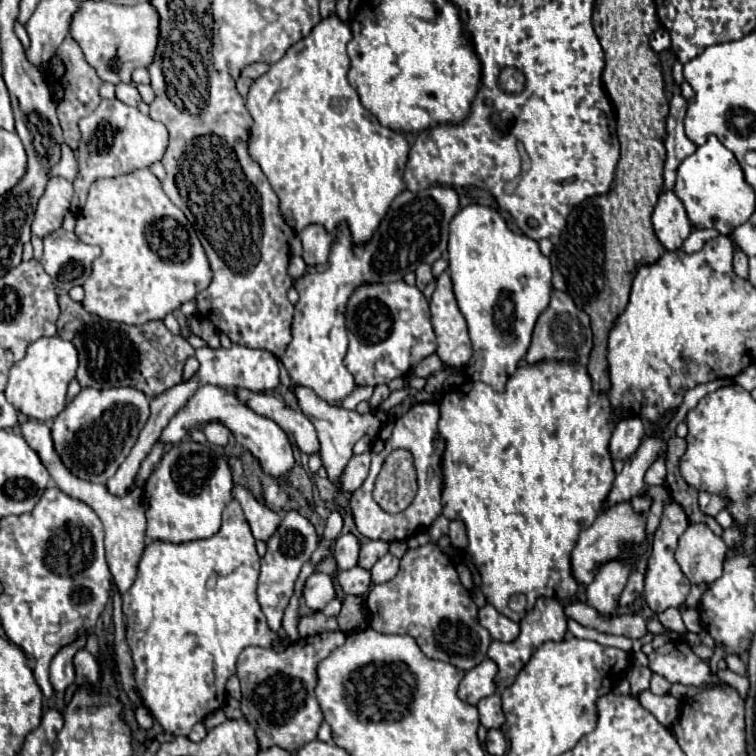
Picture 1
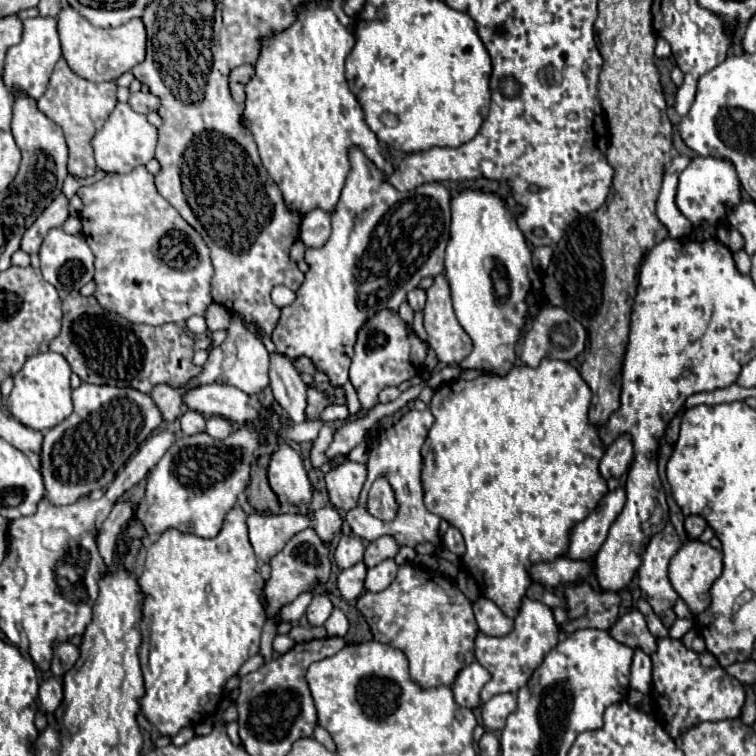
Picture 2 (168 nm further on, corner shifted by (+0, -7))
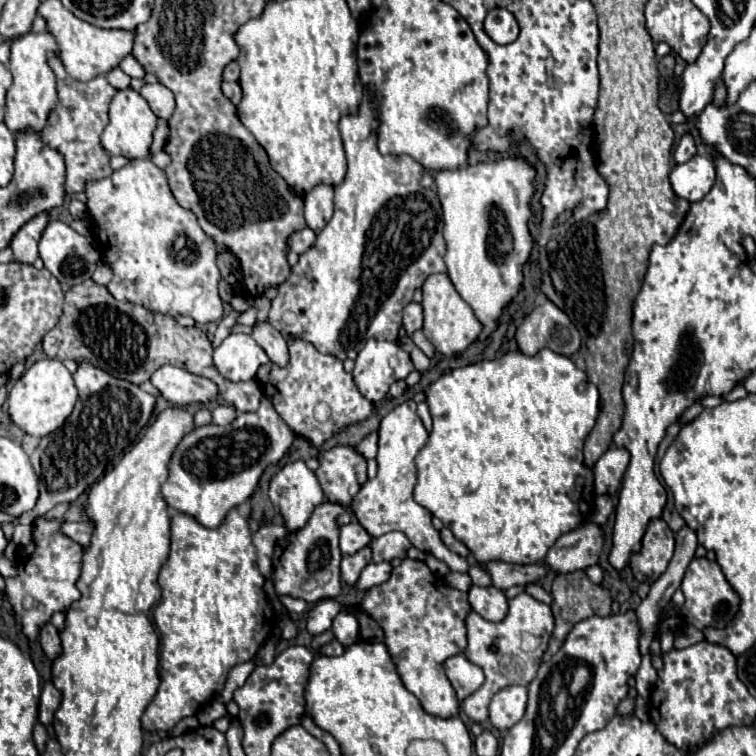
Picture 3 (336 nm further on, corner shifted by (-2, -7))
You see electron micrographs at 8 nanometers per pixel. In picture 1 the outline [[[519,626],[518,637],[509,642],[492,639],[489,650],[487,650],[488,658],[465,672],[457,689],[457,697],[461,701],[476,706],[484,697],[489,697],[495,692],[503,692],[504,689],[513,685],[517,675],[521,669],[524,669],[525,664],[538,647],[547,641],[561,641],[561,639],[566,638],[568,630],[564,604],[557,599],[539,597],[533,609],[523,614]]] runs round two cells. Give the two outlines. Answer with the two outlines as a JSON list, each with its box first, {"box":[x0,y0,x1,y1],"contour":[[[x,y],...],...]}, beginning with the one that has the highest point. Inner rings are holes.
[{"box":[487,597,568,692],"contour":[[[539,597],[533,609],[523,614],[519,626],[520,632],[513,641],[503,642],[492,639],[489,650],[487,650],[488,659],[494,661],[498,668],[494,679],[496,692],[503,692],[504,689],[513,685],[517,675],[521,672],[521,669],[524,669],[525,664],[538,647],[541,647],[547,641],[561,641],[561,639],[566,638],[568,630],[564,604],[557,599]]]},{"box":[457,659,497,706],"contour":[[[491,659],[481,661],[465,672],[458,685],[457,697],[464,703],[476,706],[484,697],[493,695],[496,692],[494,679],[497,671],[497,664]]]}]

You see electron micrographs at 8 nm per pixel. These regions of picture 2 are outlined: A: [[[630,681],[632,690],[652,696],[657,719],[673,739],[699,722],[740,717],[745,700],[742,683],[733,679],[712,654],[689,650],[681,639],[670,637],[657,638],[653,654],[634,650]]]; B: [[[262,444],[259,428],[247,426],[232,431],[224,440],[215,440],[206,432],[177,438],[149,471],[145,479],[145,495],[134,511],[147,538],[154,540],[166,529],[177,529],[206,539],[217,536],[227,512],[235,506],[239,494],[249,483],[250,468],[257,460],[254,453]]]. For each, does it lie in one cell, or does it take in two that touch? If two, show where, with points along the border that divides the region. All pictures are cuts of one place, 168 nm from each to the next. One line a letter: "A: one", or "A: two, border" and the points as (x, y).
A: two, border (650, 655), (651, 690), (649, 693)
B: one

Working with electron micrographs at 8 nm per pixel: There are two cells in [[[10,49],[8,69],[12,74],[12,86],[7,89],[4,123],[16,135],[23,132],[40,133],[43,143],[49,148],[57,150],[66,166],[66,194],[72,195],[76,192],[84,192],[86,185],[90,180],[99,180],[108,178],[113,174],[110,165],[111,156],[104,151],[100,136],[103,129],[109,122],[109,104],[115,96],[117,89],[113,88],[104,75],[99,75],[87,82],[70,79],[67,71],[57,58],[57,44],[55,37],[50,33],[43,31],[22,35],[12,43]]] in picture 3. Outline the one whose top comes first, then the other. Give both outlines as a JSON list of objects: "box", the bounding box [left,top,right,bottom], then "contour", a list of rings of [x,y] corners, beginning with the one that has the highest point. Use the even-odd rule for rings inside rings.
[{"box":[4,31,58,135],"contour":[[[29,31],[12,44],[7,66],[12,74],[12,86],[7,89],[4,123],[16,135],[23,132],[41,133],[58,103],[55,73],[47,65],[50,55],[57,53],[55,37],[46,31]]]},{"box":[40,55,117,194],"contour":[[[50,55],[47,65],[55,73],[58,103],[48,116],[48,122],[40,133],[43,143],[57,150],[66,166],[66,194],[84,192],[90,180],[108,178],[113,174],[111,156],[104,151],[100,136],[109,122],[109,104],[117,89],[113,88],[104,75],[87,82],[70,79],[57,55]]]}]

